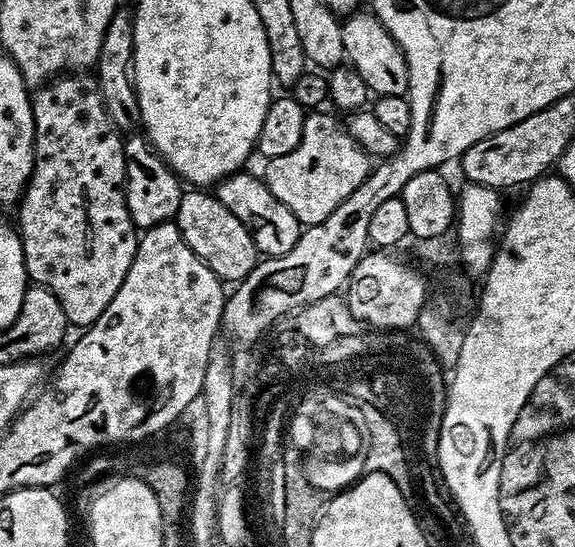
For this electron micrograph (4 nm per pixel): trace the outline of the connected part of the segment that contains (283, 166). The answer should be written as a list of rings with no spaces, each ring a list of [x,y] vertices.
[[[308,113],[304,117],[302,141],[290,149],[290,153],[282,153],[282,157],[274,157],[263,164],[262,178],[270,193],[298,217],[301,225],[311,225],[326,221],[362,181],[373,170],[373,160],[354,141],[347,126],[340,123],[332,115],[324,113]]]

